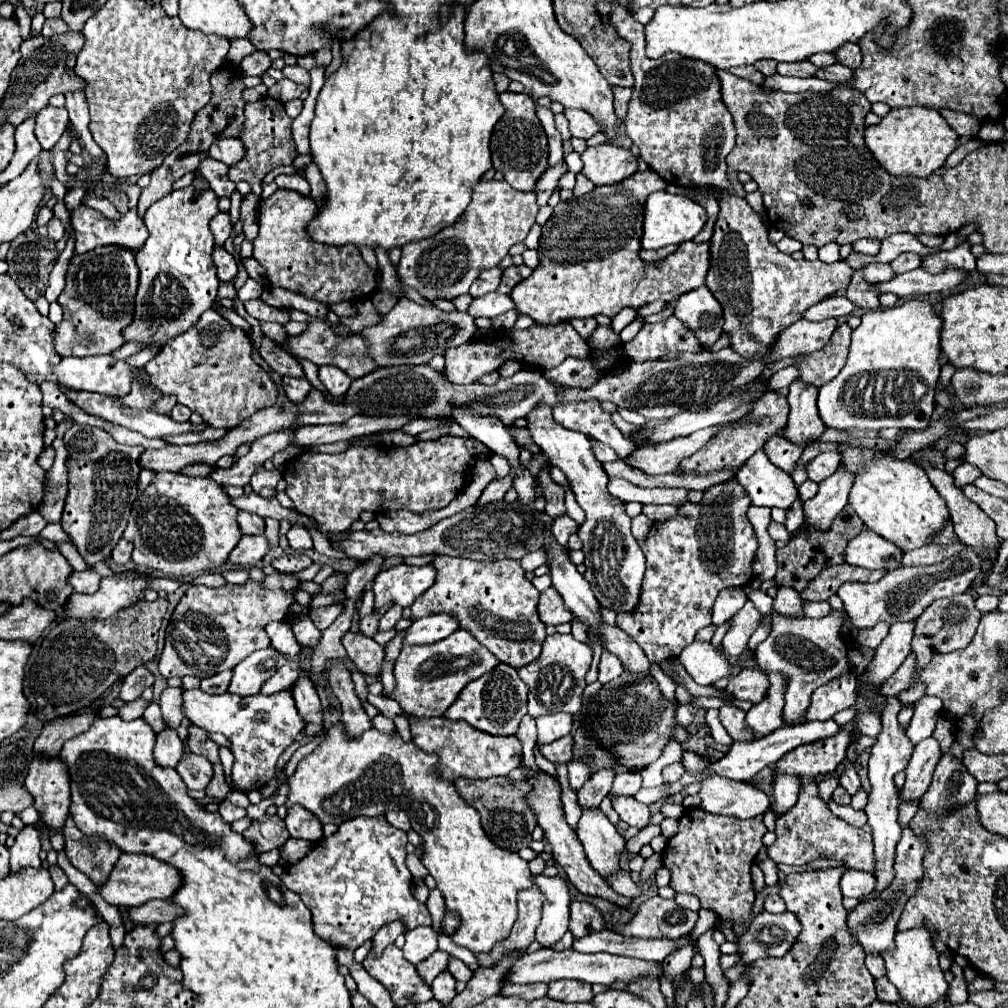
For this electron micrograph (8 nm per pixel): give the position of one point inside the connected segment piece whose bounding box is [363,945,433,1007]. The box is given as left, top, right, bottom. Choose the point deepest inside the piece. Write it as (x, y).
(399, 976)

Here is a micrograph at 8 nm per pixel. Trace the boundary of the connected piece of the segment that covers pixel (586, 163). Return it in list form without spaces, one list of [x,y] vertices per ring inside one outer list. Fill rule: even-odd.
[[[597,145],[587,147],[581,155],[583,169],[581,173],[593,185],[613,185],[637,173],[637,161],[631,151],[615,145]]]

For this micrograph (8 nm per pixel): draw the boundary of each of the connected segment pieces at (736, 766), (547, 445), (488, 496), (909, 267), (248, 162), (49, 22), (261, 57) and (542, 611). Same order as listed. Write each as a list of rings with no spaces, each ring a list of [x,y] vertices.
[[[855,707],[851,709],[845,709],[841,713],[837,713],[837,717],[829,719],[829,721],[813,721],[813,723],[803,723],[803,725],[793,725],[793,727],[781,727],[777,731],[773,731],[769,737],[763,737],[763,739],[753,739],[753,741],[735,741],[733,747],[729,749],[729,753],[717,761],[717,763],[711,763],[711,771],[717,773],[717,775],[723,775],[723,777],[729,777],[729,779],[737,779],[737,781],[749,781],[751,777],[755,777],[763,767],[773,767],[787,751],[795,749],[795,747],[801,747],[801,745],[807,745],[807,743],[813,743],[813,741],[821,741],[821,739],[827,739],[827,737],[833,737],[841,731],[841,727],[845,727],[849,721],[853,721],[853,717],[857,715],[859,711]]]
[[[539,405],[533,409],[533,413],[527,415],[527,427],[533,433],[533,441],[549,457],[549,463],[567,475],[577,503],[581,509],[585,509],[585,523],[579,527],[577,535],[583,541],[587,565],[585,579],[593,585],[597,601],[615,613],[633,613],[641,599],[645,555],[641,553],[639,543],[631,533],[631,517],[625,511],[625,503],[611,497],[607,491],[609,477],[605,477],[601,463],[595,459],[589,437],[557,425],[547,405]]]
[[[509,473],[505,479],[495,479],[491,481],[485,491],[481,493],[481,497],[477,499],[475,505],[489,505],[493,501],[501,501],[503,495],[507,493],[507,489],[511,489],[511,483],[513,483],[513,473]]]
[[[901,253],[897,259],[893,259],[889,265],[893,269],[893,273],[901,275],[901,273],[907,273],[907,271],[913,271],[917,269],[917,265],[921,263],[921,257],[917,253]]]
[[[273,97],[259,99],[255,103],[245,105],[245,123],[239,139],[243,141],[245,155],[239,163],[229,167],[229,179],[231,181],[247,181],[247,183],[261,183],[263,177],[273,171],[279,165],[291,165],[297,157],[293,137],[291,137],[291,123],[293,119],[285,113],[285,107],[281,101]]]
[[[61,18],[46,19],[41,34],[44,37],[55,37],[61,33],[66,33],[68,26]]]
[[[255,51],[253,55],[247,55],[241,61],[241,73],[243,75],[251,75],[251,77],[261,77],[269,67],[271,67],[271,59],[265,51]]]
[[[549,587],[547,591],[541,593],[539,599],[539,617],[545,625],[559,625],[559,623],[569,623],[573,617],[569,617],[569,611],[565,609],[561,597],[557,597],[557,591]]]

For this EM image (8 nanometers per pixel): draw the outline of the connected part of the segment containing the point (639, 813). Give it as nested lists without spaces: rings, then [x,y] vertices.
[[[615,795],[613,797],[613,809],[619,813],[621,821],[627,825],[643,829],[649,823],[649,807],[645,803],[639,803],[633,795]]]

